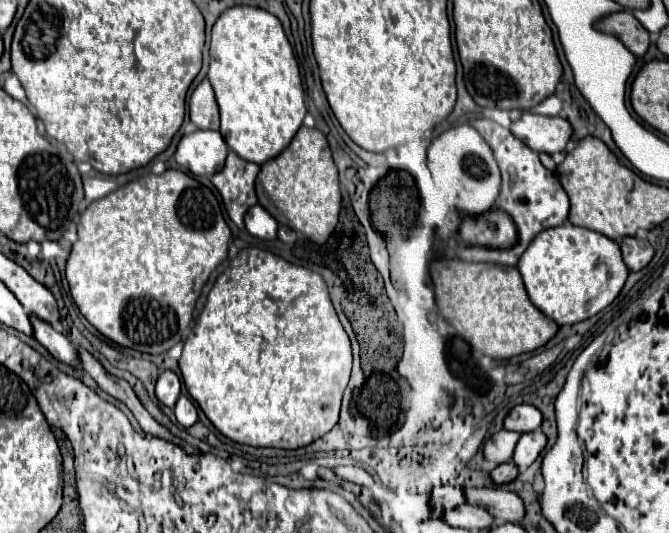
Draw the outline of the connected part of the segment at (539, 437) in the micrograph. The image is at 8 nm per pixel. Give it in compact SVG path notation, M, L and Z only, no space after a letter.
M541 428L535 432L521 434L513 454L513 462L519 466L519 470L527 470L537 460L537 456L543 452L545 446L547 446L547 436L543 434Z

